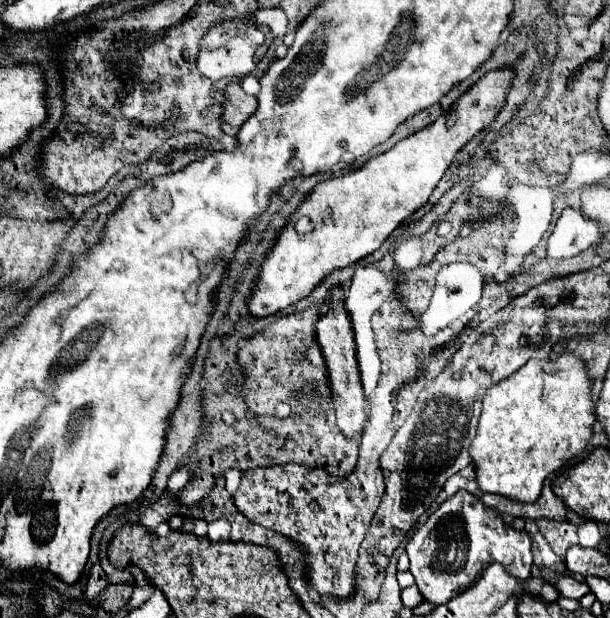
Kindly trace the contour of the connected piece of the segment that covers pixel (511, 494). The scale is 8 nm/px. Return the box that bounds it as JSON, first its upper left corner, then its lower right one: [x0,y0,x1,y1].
[470,354,594,502]

